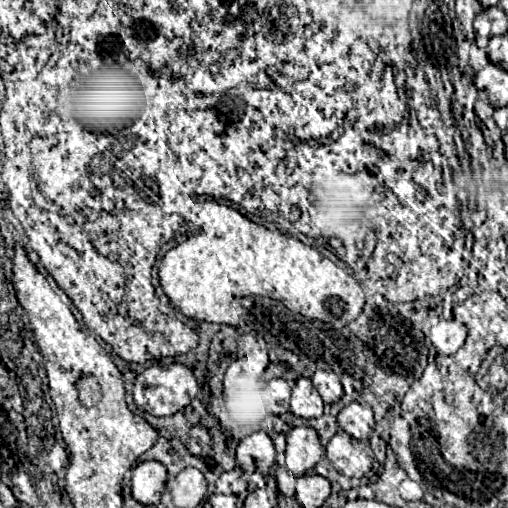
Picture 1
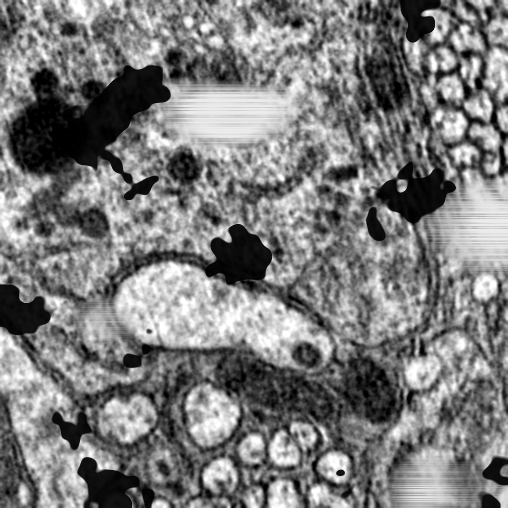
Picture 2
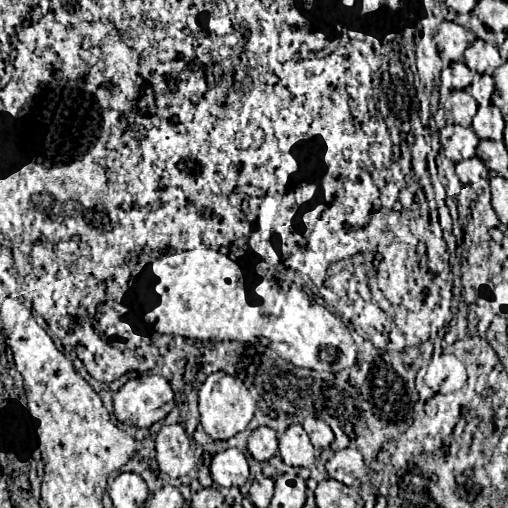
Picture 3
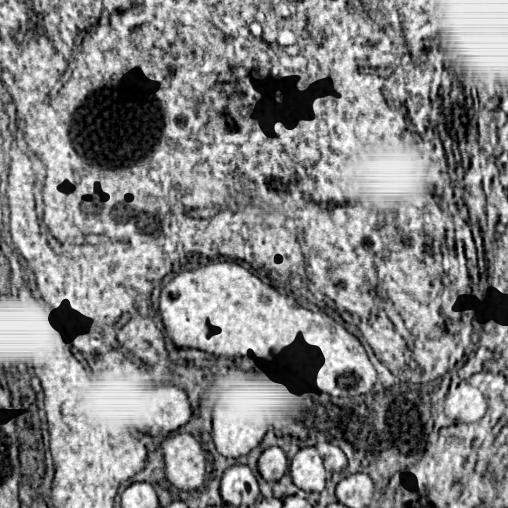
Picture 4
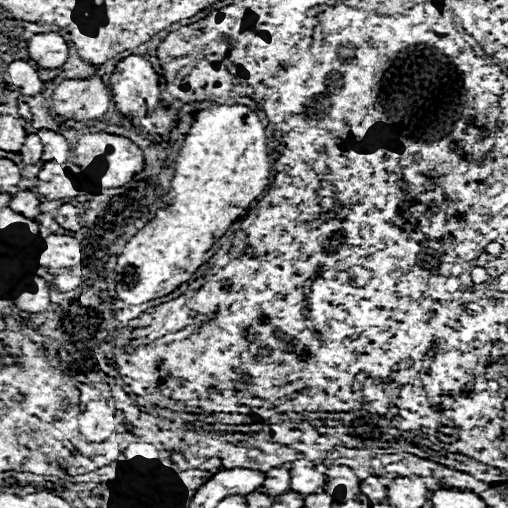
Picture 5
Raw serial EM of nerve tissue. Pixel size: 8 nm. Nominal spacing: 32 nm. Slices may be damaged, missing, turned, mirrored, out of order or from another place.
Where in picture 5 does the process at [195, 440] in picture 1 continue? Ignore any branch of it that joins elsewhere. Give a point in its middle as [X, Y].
[84, 99]

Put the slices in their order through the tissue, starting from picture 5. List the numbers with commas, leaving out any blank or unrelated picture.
5, 4, 3, 2, 1

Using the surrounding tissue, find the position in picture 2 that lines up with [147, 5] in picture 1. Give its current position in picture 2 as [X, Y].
[95, 68]

